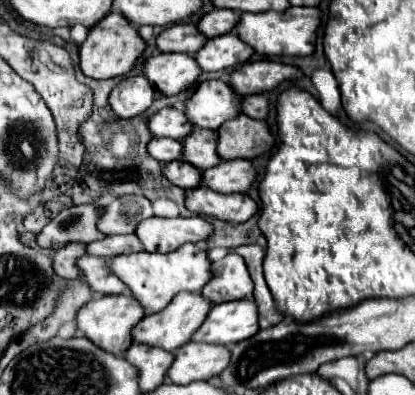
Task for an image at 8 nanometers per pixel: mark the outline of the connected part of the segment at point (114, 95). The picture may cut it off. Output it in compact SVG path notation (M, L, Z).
M145 76L123 78L109 96L117 118L135 118L143 114L155 100L155 90Z

